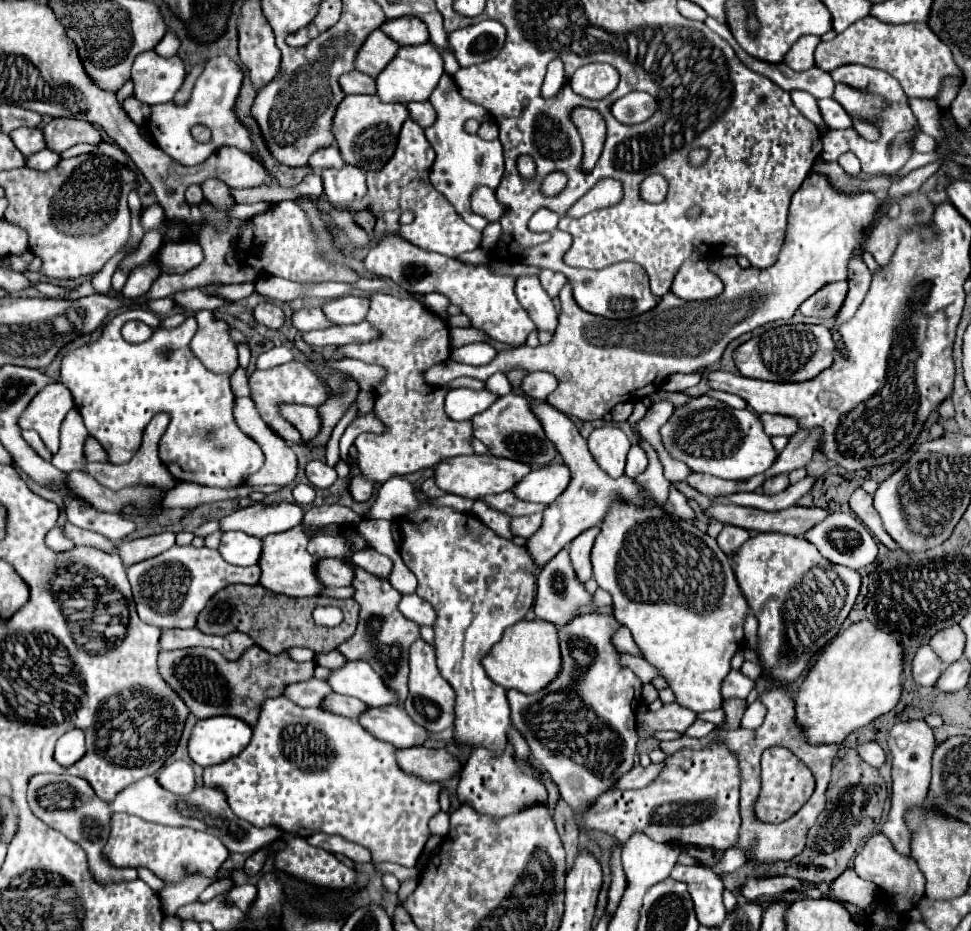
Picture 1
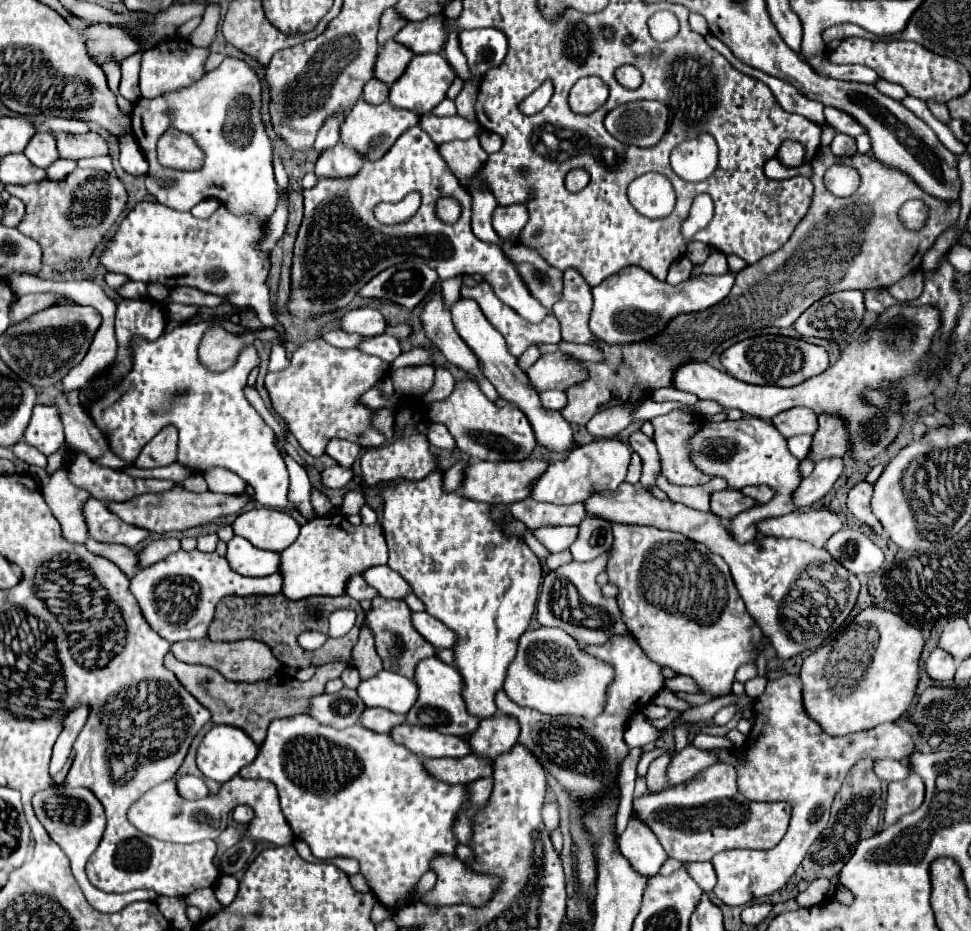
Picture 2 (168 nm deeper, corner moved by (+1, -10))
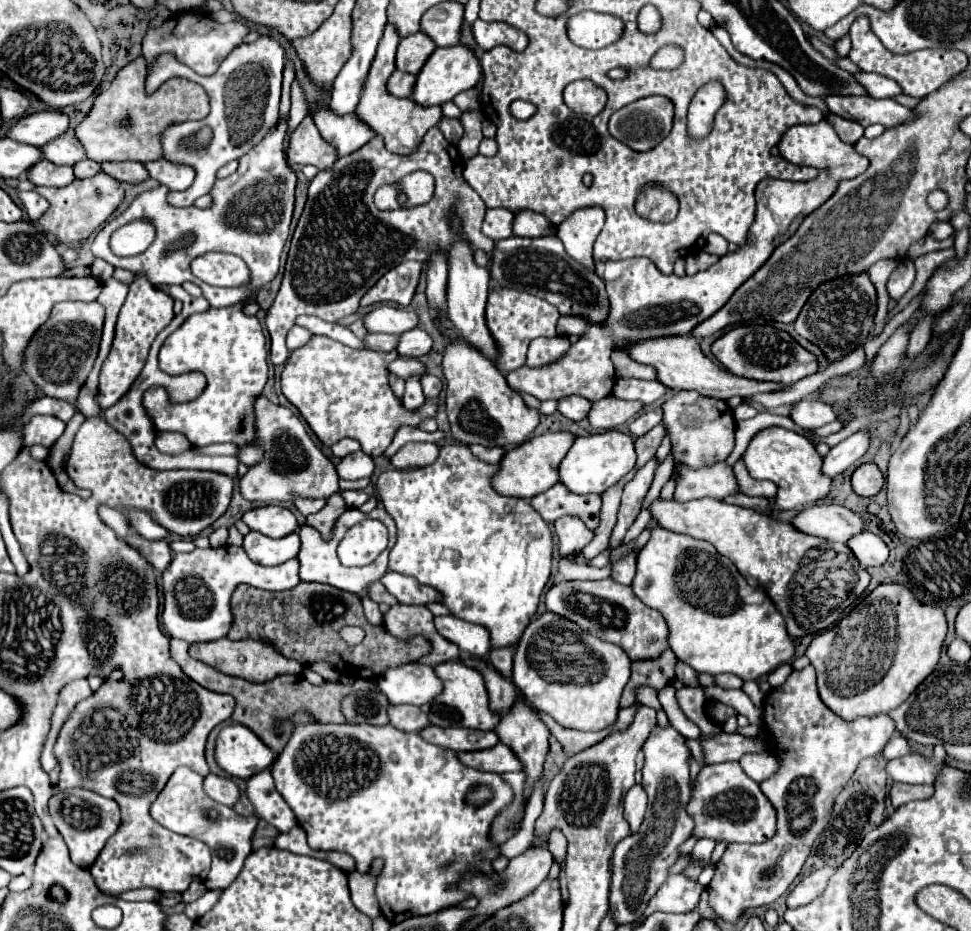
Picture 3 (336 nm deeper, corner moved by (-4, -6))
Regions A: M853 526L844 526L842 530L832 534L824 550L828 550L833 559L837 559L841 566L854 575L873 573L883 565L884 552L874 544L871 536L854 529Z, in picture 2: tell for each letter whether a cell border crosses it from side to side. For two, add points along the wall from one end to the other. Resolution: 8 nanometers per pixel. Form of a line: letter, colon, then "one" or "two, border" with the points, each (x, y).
A: one

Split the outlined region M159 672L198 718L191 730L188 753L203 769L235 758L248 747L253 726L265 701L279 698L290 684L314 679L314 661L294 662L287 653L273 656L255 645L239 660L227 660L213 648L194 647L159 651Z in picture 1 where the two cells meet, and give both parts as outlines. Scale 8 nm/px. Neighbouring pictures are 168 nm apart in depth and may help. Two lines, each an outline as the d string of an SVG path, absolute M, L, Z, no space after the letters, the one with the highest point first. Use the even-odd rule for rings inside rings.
M255 645L239 660L227 660L213 648L194 647L159 651L159 672L169 686L182 697L198 719L233 716L253 727L265 701L279 698L290 684L314 679L314 661L294 662L287 653L273 656Z
M233 716L198 719L191 730L188 753L203 769L235 758L248 747L253 727Z

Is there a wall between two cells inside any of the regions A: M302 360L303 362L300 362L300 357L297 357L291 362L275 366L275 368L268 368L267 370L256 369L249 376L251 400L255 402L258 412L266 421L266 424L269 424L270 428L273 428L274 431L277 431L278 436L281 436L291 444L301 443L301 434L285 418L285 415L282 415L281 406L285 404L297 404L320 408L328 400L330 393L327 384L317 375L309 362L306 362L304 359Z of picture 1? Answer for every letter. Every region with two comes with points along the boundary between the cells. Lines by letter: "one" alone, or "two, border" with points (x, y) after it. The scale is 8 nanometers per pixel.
A: one

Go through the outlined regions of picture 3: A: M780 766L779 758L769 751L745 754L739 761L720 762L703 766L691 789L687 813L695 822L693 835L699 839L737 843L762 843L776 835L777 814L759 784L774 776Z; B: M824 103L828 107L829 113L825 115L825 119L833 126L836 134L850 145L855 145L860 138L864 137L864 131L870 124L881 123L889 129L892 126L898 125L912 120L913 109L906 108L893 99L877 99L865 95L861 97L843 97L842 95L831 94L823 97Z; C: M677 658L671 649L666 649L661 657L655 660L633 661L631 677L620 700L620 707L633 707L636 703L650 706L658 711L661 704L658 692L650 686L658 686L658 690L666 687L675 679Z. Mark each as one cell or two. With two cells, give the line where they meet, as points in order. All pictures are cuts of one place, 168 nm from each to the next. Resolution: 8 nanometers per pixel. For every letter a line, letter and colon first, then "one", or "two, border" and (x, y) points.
A: two, border (739, 761), (741, 769), (758, 785)
B: two, border (829, 113), (832, 112), (841, 117), (853, 119), (864, 128)
C: two, border (649, 686), (643, 683), (635, 689), (634, 700), (636, 702)

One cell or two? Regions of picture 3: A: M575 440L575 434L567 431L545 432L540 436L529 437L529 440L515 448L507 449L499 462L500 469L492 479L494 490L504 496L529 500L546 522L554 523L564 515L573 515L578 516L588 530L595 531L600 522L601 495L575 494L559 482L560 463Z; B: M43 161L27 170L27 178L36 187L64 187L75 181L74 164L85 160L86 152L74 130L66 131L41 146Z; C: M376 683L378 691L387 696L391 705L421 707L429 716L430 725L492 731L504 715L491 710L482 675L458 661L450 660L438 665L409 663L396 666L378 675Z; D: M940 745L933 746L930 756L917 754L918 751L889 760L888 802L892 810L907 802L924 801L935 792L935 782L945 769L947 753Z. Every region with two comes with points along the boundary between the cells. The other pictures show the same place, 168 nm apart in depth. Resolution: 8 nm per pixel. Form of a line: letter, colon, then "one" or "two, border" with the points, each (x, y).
A: two, border (558, 480), (548, 489), (537, 493), (529, 500)
B: two, border (45, 159), (58, 165), (70, 165), (72, 167)
C: two, border (435, 665), (434, 673), (442, 682), (442, 690), (434, 699), (420, 706)
D: two, border (890, 782), (895, 780), (904, 783), (933, 786)

